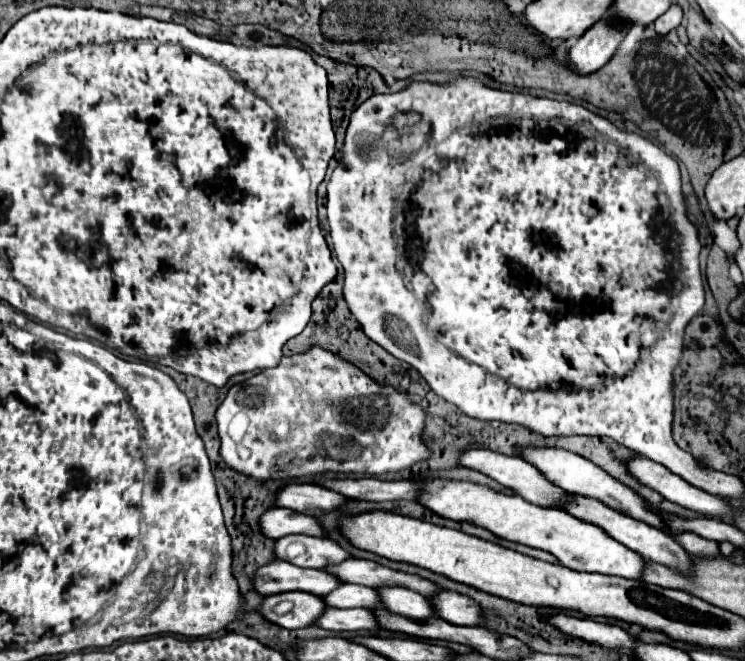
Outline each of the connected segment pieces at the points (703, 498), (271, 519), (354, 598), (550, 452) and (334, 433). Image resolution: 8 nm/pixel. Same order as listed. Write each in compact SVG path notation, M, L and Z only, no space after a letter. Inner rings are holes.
M632 456L626 460L626 468L632 478L662 494L672 504L710 514L722 514L728 510L728 506L718 496L694 488L684 478L674 476L668 468L662 468L662 464L654 464L652 460L646 460L642 456Z
M270 508L270 512L266 510L260 516L258 526L260 526L260 532L270 540L278 540L288 534L306 534L306 536L324 534L320 524L312 516L304 516L288 508Z
M340 584L332 592L324 594L322 602L332 608L382 608L374 588L362 588L356 584Z
M528 446L528 448L518 448L518 456L522 460L526 460L528 464L532 464L548 482L552 482L554 486L566 490L566 492L576 492L576 494L584 494L584 496L594 496L596 500L602 500L604 504L610 504L612 508L618 508L620 512L626 512L626 516L634 516L636 520L642 520L650 526L656 526L660 530L666 532L666 528L662 528L662 524L658 524L656 516L650 516L650 512L646 512L646 508L642 508L642 504L646 504L634 490L630 490L628 486L620 484L618 480L614 480L610 474L602 472L602 468L598 468L596 464L590 464L590 460L562 450L562 448L536 448L536 446Z
M310 348L306 354L296 356L282 356L276 368L252 376L244 388L240 384L232 386L216 412L216 420L224 462L236 472L254 476L256 480L266 480L268 476L302 478L324 470L362 474L398 472L418 460L426 460L430 454L420 438L424 412L416 404L410 404L398 390L370 380L362 370L322 348Z

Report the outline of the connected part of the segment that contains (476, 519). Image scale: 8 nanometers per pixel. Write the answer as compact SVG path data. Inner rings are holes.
M422 478L418 482L418 504L426 510L454 520L454 522L468 522L492 532L498 538L518 542L524 546L540 548L554 554L562 566L582 572L598 572L622 578L640 578L644 570L644 558L628 548L622 548L616 540L610 540L602 528L594 528L582 520L574 520L570 514L554 508L544 508L526 502L518 494L502 494L488 486L464 482L464 480L448 480L448 478Z

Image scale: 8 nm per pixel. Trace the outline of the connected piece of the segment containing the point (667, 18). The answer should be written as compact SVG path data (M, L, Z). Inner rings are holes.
M670 6L670 10L654 22L654 30L656 30L658 36L666 36L670 30L678 28L680 22L682 22L682 8L680 6Z

